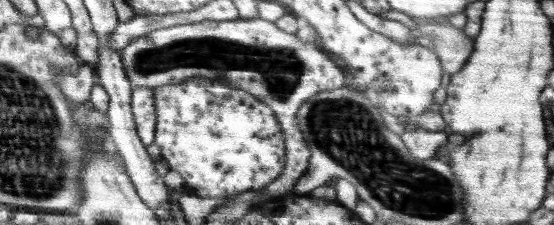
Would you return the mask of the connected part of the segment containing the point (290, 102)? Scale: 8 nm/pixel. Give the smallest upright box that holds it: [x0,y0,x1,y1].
[122,17,349,204]

